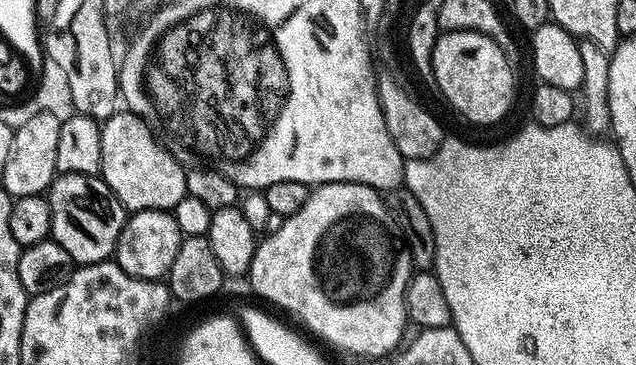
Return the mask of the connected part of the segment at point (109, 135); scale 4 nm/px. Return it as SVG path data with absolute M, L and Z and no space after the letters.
M118 109L110 119L101 123L103 165L100 178L104 179L111 193L125 206L126 212L172 212L185 193L186 168L170 148L164 146L152 129L139 116L128 109Z

